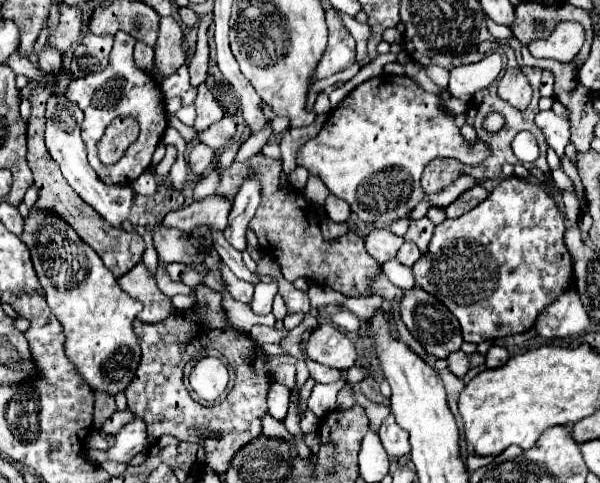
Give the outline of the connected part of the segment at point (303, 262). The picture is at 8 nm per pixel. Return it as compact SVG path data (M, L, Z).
M258 153L246 163L232 163L230 169L222 173L222 181L216 193L234 199L238 191L238 183L242 183L250 167L254 167L260 173L260 183L262 183L262 201L256 215L250 221L250 229L258 237L262 255L276 259L282 267L282 275L288 281L304 277L322 285L330 285L334 291L340 291L348 297L372 297L374 295L372 285L380 275L380 265L364 249L362 237L350 231L340 239L326 243L318 227L316 207L310 205L304 195L298 195L298 191L288 191L288 193L280 191L280 173L282 173L280 161L274 161Z

